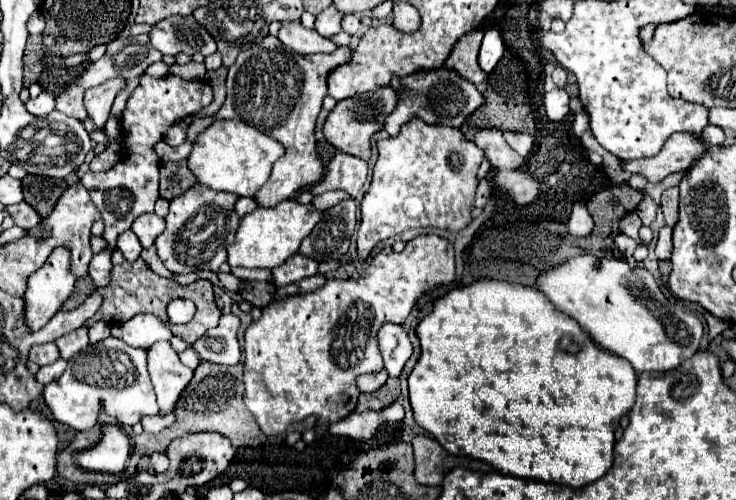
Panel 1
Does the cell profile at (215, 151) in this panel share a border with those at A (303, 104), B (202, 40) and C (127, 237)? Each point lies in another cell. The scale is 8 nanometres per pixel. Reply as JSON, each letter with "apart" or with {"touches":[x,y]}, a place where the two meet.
{"A":{"touches":[256,129]},"B":"apart","C":"apart"}

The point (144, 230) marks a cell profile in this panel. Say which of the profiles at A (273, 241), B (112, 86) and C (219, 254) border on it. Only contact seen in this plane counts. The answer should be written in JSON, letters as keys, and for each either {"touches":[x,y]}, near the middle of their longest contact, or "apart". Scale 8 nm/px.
{"A":"apart","B":"apart","C":{"touches":[162,232]}}

